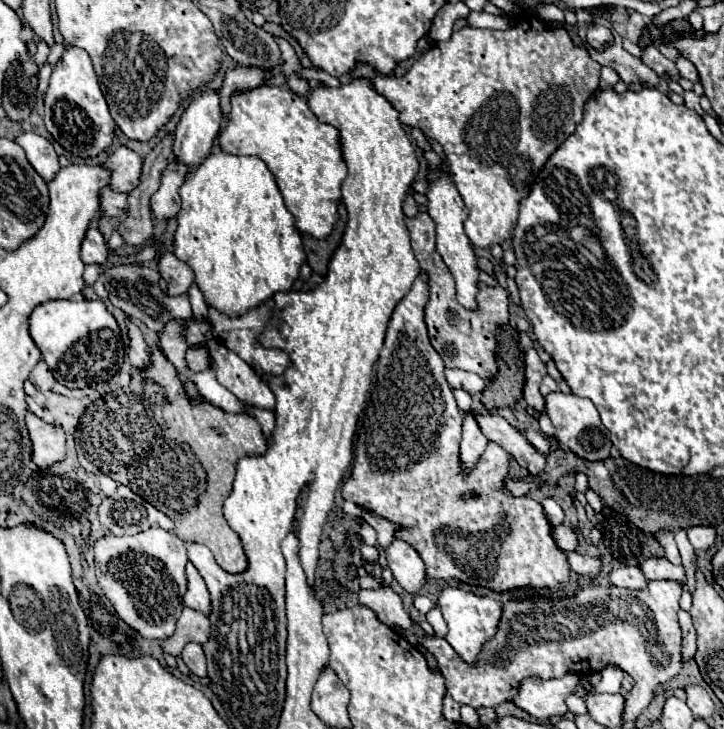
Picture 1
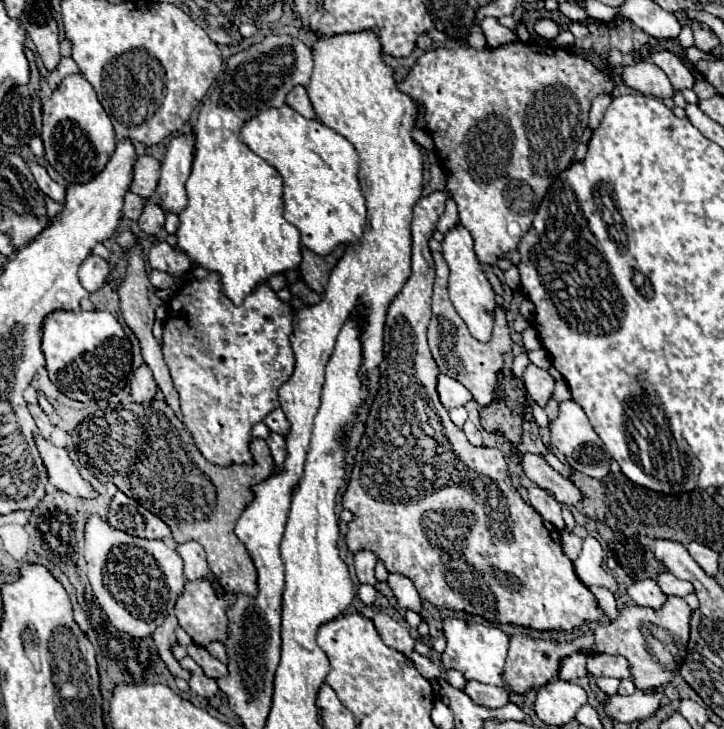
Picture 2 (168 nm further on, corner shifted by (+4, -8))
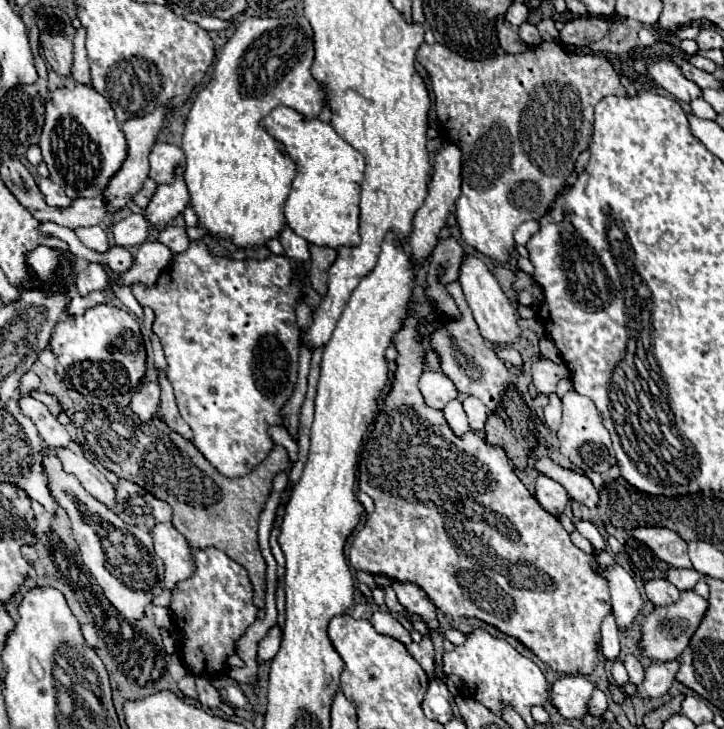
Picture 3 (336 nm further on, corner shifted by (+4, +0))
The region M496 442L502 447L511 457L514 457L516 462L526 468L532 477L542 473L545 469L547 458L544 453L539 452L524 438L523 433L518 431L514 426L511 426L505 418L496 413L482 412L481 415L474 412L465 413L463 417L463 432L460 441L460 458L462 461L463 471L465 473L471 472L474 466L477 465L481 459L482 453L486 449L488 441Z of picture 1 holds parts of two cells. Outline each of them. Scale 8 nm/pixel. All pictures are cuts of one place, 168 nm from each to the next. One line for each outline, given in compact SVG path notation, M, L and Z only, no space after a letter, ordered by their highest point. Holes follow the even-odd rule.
M474 412L465 413L463 417L463 432L460 441L460 458L463 471L471 472L481 459L486 449L488 438L484 436Z
M482 412L481 415L475 414L480 430L488 441L496 442L516 462L526 468L532 477L542 473L545 469L547 458L544 453L539 452L524 438L523 433L511 426L505 418L496 413Z

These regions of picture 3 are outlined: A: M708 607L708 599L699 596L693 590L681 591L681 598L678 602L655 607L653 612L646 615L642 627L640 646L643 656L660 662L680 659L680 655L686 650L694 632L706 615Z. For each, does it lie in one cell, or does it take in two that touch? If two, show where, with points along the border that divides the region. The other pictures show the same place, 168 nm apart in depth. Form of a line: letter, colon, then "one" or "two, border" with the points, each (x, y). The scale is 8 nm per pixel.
A: one

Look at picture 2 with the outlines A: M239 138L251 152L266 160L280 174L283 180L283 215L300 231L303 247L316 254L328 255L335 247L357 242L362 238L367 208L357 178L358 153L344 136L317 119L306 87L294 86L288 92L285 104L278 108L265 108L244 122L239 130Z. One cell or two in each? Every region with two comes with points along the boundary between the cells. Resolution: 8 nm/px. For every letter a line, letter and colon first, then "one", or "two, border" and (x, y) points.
A: two, border (285, 104), (305, 117), (316, 119)

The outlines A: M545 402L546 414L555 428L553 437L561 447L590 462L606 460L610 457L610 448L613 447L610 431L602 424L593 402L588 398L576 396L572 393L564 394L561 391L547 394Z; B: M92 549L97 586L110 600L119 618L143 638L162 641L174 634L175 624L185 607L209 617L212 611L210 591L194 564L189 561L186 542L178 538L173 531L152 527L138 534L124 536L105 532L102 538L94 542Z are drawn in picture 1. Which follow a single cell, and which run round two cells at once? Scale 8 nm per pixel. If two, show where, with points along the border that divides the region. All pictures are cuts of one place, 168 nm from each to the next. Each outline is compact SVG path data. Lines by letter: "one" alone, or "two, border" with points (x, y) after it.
A: one
B: two, border (189, 561), (184, 567), (186, 575), (186, 590), (182, 598), (184, 607)

